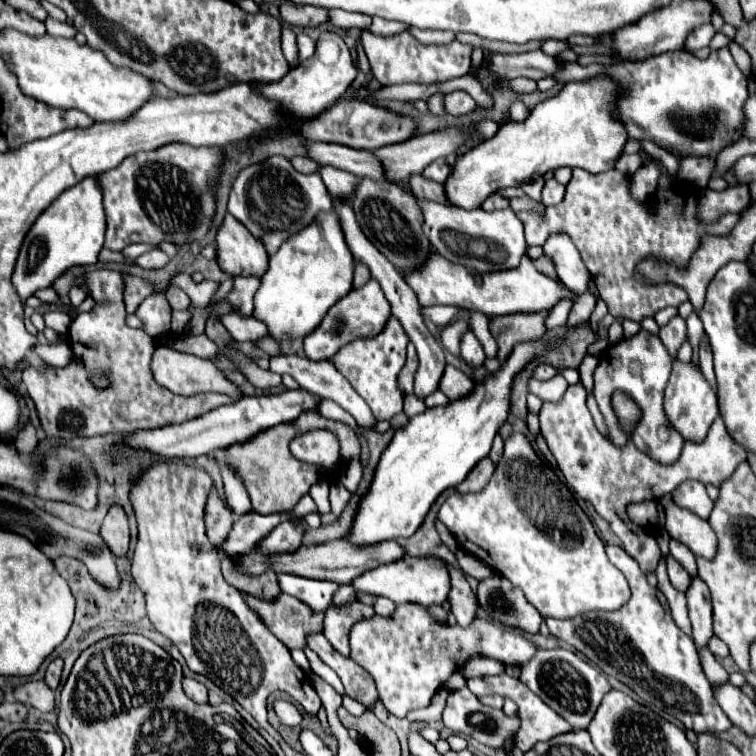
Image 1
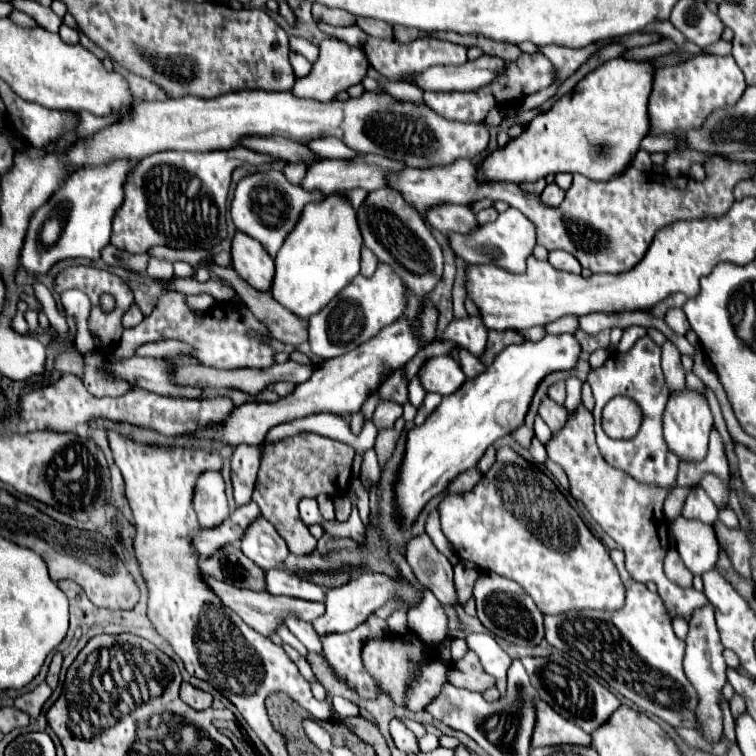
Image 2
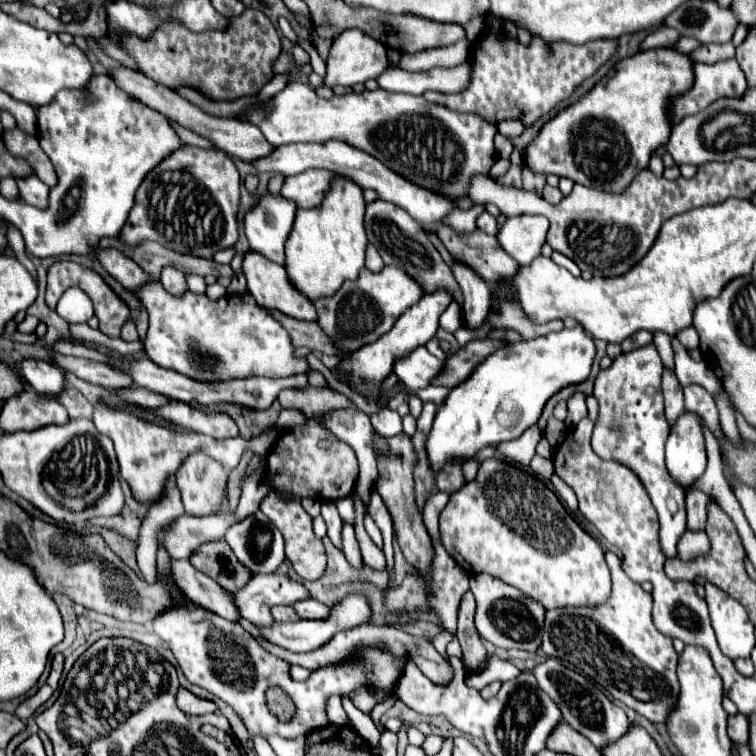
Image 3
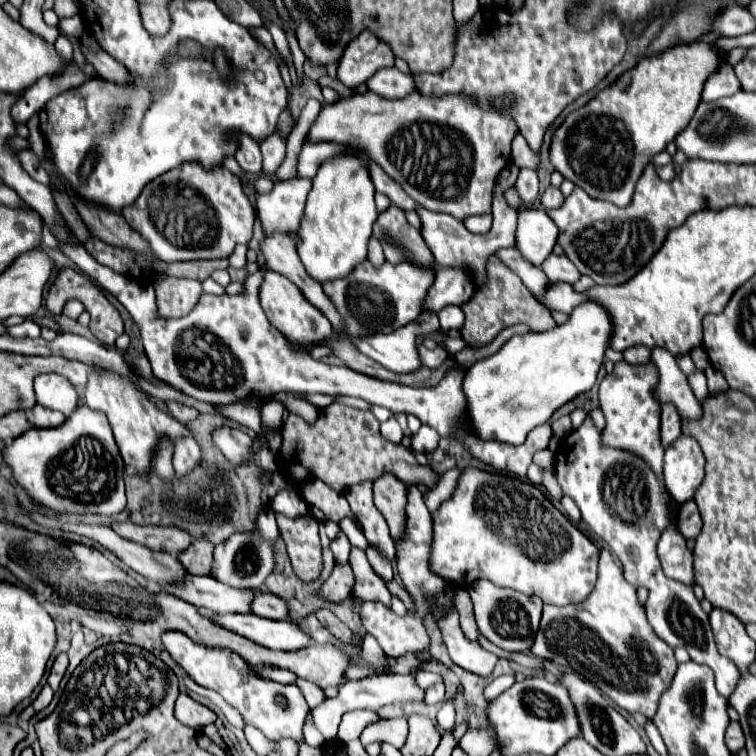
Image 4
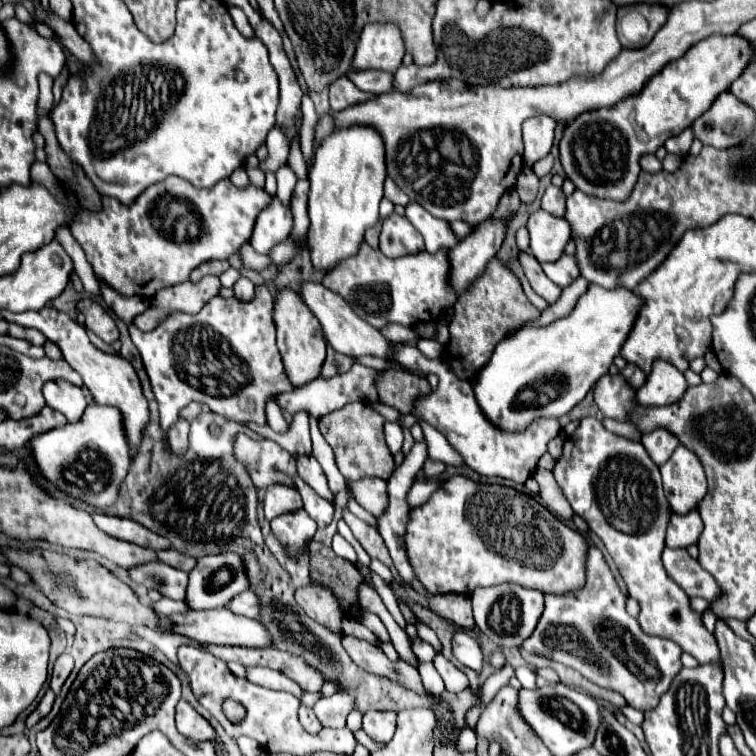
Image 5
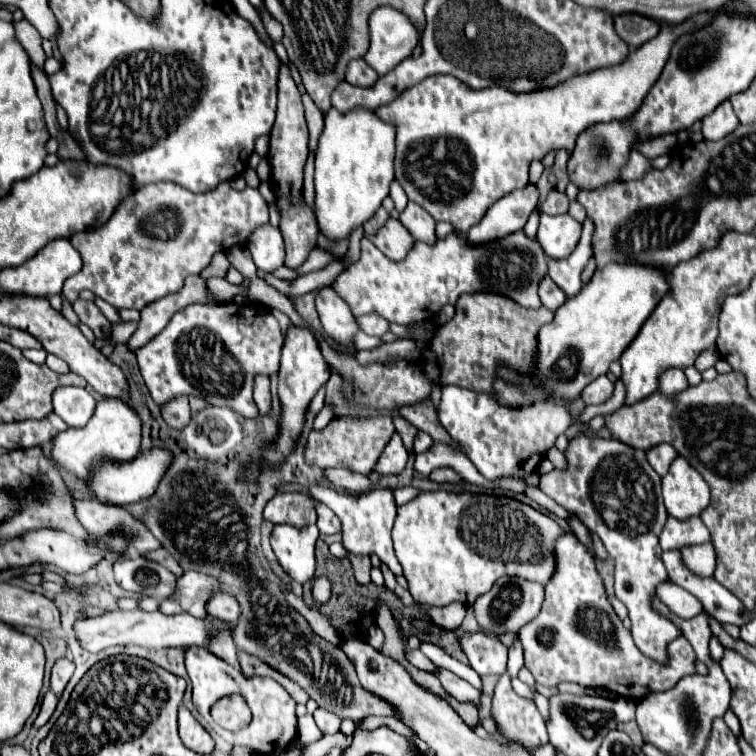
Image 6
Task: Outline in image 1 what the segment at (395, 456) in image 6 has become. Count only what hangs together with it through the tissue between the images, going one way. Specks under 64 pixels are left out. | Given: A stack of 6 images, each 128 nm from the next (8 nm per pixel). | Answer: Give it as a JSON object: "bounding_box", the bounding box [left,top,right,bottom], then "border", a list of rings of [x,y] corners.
{"bounding_box":[332,316,408,420],"border":[[[390,316],[384,330],[378,336],[352,340],[332,356],[332,364],[342,372],[342,376],[352,384],[352,388],[366,400],[376,420],[390,420],[394,414],[402,412],[404,394],[398,386],[398,374],[404,368],[408,343],[408,334],[404,332],[400,320],[396,316]]]}

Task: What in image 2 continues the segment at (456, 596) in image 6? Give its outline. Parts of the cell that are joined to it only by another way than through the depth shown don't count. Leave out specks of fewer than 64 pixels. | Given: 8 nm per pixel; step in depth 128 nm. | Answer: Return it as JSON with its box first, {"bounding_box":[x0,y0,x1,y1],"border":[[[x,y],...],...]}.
{"bounding_box":[438,446,626,614],"border":[[[510,446],[498,448],[494,466],[484,474],[474,490],[466,494],[448,494],[440,502],[438,512],[442,532],[462,560],[470,560],[480,570],[492,570],[518,582],[526,594],[532,596],[542,614],[564,614],[568,610],[588,608],[618,610],[626,600],[626,588],[608,556],[608,548],[588,530],[556,484]]]}

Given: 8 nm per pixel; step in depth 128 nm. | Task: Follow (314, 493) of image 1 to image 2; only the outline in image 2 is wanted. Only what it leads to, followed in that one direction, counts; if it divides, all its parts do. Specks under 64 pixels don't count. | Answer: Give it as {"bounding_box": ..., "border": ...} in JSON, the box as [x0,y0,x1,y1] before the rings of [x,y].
{"bounding_box":[316,494,334,520],"border":[[[320,494],[320,496],[316,496],[316,502],[318,502],[318,506],[320,506],[322,516],[324,516],[326,520],[332,520],[332,518],[334,518],[334,506],[332,506],[332,500],[330,500],[328,496]]]}

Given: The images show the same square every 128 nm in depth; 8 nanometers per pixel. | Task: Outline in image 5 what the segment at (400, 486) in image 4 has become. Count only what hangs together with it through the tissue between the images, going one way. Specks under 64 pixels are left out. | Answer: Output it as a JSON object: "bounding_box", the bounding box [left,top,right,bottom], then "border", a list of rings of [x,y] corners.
{"bounding_box":[348,478,388,516],"border":[[[368,478],[356,484],[348,482],[348,488],[354,492],[356,500],[374,516],[382,516],[388,508],[388,490],[386,480],[382,478]]]}

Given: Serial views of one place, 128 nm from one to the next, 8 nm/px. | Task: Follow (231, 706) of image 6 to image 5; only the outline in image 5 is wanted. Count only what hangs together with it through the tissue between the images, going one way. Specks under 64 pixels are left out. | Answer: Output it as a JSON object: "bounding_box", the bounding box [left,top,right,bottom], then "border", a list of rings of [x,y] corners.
{"bounding_box":[224,699,244,722],"border":[[[226,699],[226,702],[224,702],[224,712],[226,712],[226,716],[228,716],[232,722],[238,722],[238,720],[244,716],[244,708],[232,699]]]}

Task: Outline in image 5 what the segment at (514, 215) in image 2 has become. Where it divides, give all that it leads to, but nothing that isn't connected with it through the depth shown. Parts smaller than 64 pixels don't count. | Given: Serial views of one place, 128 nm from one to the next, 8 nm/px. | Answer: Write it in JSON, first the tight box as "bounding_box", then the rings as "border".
{"bounding_box":[526,210,570,264],"border":[[[536,210],[530,214],[526,228],[530,234],[532,256],[540,264],[558,260],[562,256],[564,246],[570,240],[570,228],[564,218],[552,216],[544,210]]]}

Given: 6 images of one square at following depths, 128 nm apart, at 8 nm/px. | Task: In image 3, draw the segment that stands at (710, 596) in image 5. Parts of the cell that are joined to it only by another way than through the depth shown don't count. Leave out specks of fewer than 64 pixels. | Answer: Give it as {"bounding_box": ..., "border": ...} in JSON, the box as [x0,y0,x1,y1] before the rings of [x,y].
{"bounding_box":[592,344,686,558],"border":[[[646,344],[628,354],[620,354],[614,358],[610,368],[598,372],[594,380],[594,396],[600,404],[600,412],[592,434],[592,448],[600,458],[618,462],[640,476],[640,482],[646,488],[660,518],[660,546],[666,558],[672,558],[676,556],[676,542],[686,530],[686,510],[684,488],[672,480],[664,464],[664,442],[668,438],[670,424],[664,416],[660,388],[662,368],[664,366],[656,346]]]}

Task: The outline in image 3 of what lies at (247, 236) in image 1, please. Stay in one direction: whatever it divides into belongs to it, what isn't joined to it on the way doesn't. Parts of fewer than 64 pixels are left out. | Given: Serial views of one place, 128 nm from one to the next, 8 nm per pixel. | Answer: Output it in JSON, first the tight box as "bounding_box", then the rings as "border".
{"bounding_box":[242,250,316,320],"border":[[[250,250],[250,252],[244,254],[242,274],[248,280],[248,292],[256,298],[256,302],[260,306],[280,310],[280,312],[290,314],[292,318],[298,318],[298,320],[316,320],[314,304],[308,304],[308,300],[304,300],[304,296],[300,296],[300,292],[296,292],[292,288],[292,284],[288,284],[288,276],[284,276],[284,266],[268,260],[266,256],[262,256],[254,250]]]}

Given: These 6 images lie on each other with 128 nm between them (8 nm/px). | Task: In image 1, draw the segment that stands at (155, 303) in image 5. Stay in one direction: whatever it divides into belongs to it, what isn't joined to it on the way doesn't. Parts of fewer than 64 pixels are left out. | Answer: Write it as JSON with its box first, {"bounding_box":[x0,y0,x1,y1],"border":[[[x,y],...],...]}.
{"bounding_box":[136,248,168,268],"border":[[[158,248],[144,252],[142,256],[136,258],[136,264],[140,264],[142,268],[162,268],[162,266],[166,266],[166,262],[168,262],[168,256]]]}

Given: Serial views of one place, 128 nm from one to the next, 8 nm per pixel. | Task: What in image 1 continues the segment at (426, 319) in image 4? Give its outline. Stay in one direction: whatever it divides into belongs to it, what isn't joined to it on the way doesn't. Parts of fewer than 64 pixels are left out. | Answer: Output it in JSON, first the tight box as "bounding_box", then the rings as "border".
{"bounding_box":[440,366,476,400],"border":[[[446,366],[444,370],[444,380],[440,380],[440,390],[450,398],[450,400],[460,400],[468,394],[472,394],[476,388],[476,382],[464,374],[462,370],[454,366]]]}

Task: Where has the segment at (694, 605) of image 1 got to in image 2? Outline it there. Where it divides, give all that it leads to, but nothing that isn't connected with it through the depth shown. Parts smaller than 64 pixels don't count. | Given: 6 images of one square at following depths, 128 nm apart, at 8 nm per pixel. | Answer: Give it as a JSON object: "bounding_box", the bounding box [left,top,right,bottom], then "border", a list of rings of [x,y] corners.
{"bounding_box":[684,602,726,740],"border":[[[708,602],[706,606],[698,608],[692,612],[692,618],[688,622],[690,630],[686,636],[686,656],[684,656],[684,670],[688,680],[692,680],[692,686],[696,688],[700,696],[700,706],[698,706],[698,724],[700,730],[704,730],[708,740],[718,740],[722,734],[722,712],[718,706],[718,696],[722,686],[726,684],[726,662],[722,658],[722,642],[716,630],[716,620],[714,620],[714,608]]]}

